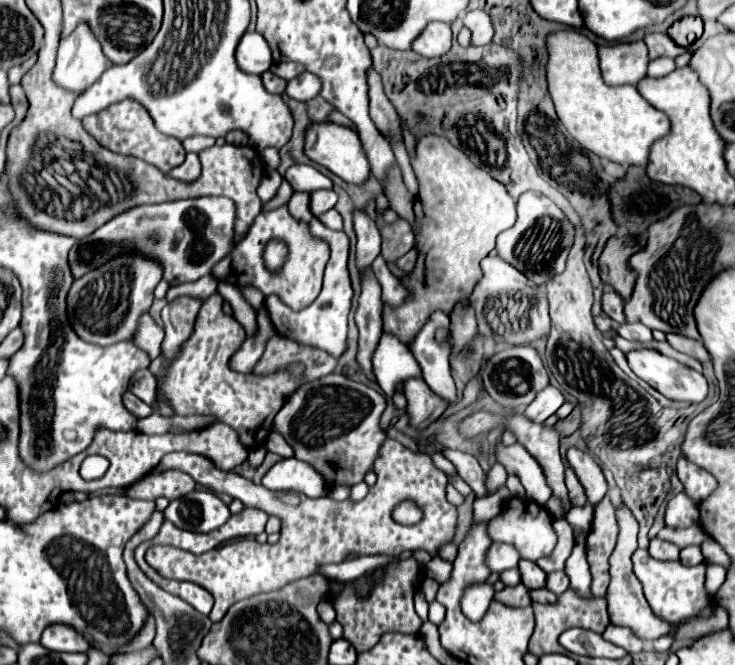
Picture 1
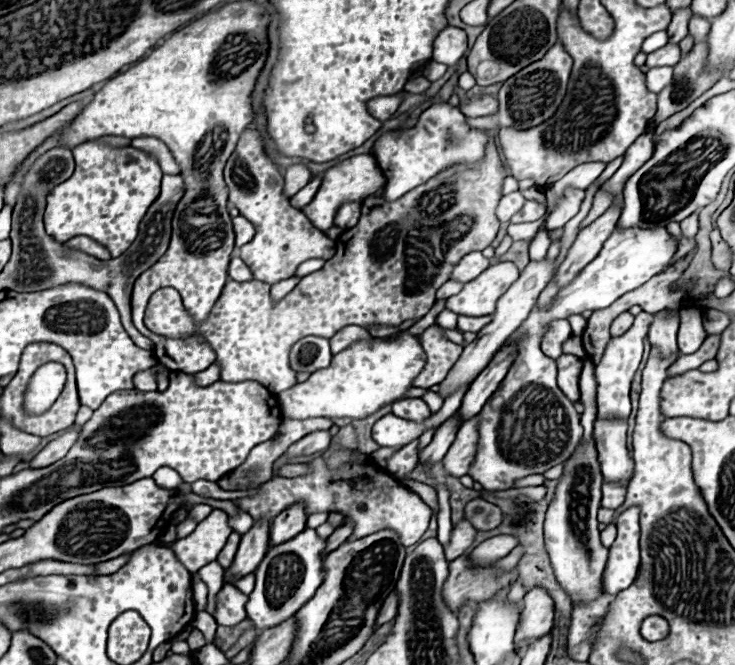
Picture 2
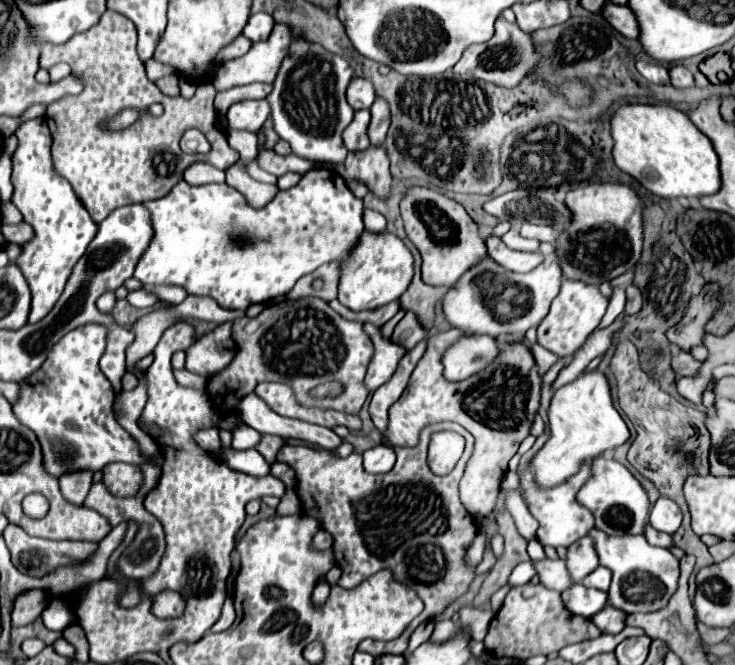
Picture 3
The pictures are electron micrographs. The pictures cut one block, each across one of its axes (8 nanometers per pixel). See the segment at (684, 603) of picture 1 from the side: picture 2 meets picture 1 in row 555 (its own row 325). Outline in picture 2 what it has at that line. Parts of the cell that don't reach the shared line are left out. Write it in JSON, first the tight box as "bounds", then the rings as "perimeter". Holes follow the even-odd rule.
{"bounds":[596,312,652,420],"perimeter":[[[640,312],[634,320],[634,326],[618,336],[612,338],[606,346],[606,352],[602,356],[602,362],[596,364],[596,380],[598,380],[598,390],[596,390],[596,400],[598,400],[598,418],[602,420],[626,420],[630,416],[630,382],[634,378],[634,372],[638,370],[642,350],[644,350],[644,338],[650,328],[652,314]]]}

